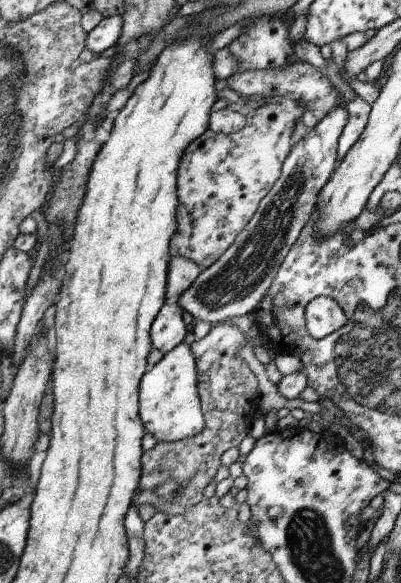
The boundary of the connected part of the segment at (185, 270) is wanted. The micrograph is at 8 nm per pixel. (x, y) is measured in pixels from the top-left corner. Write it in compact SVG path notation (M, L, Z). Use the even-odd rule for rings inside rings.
M182 256L172 257L168 266L168 278L166 278L166 299L184 294L201 272L196 262Z

